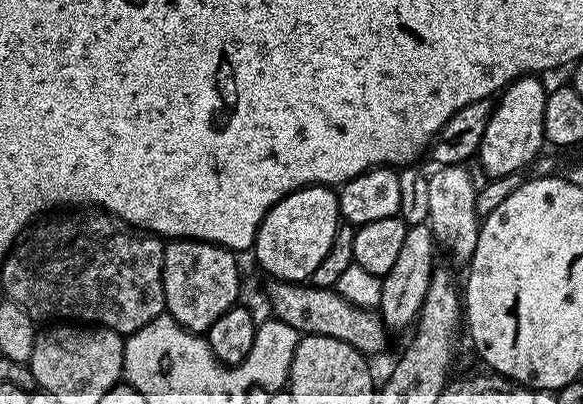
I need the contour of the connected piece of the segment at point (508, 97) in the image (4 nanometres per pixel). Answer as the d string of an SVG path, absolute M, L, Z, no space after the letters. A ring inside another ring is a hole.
M534 74L520 76L502 89L497 97L498 104L496 100L476 157L487 177L518 176L521 168L529 169L543 151L544 102L548 88L538 80L541 79Z

